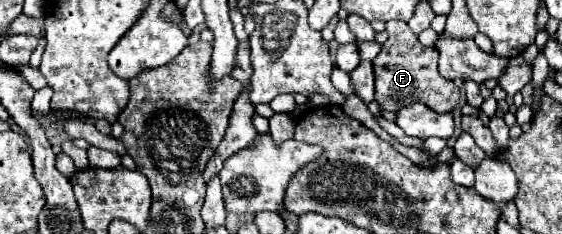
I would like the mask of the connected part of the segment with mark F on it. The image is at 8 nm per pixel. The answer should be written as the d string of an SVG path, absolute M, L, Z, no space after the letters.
M393 20L387 22L387 42L381 54L373 60L375 68L375 100L385 112L399 112L401 108L421 102L431 110L453 110L459 104L457 86L437 72L437 50L419 44L417 36L411 32L407 22Z

